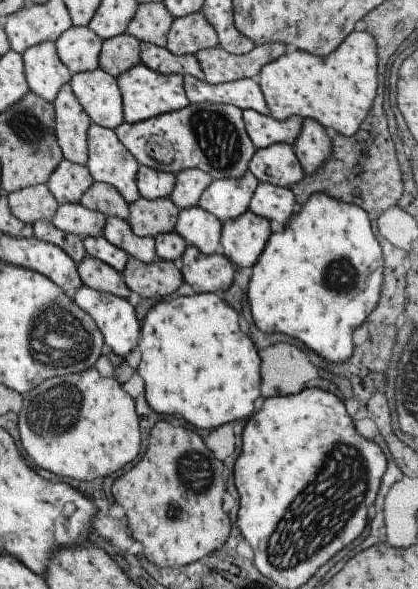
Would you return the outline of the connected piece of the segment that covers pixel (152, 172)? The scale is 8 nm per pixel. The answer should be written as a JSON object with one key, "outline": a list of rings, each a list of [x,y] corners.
{"outline":[[[140,164],[136,177],[140,197],[157,199],[169,197],[176,182],[176,175],[172,169],[157,170]]]}

